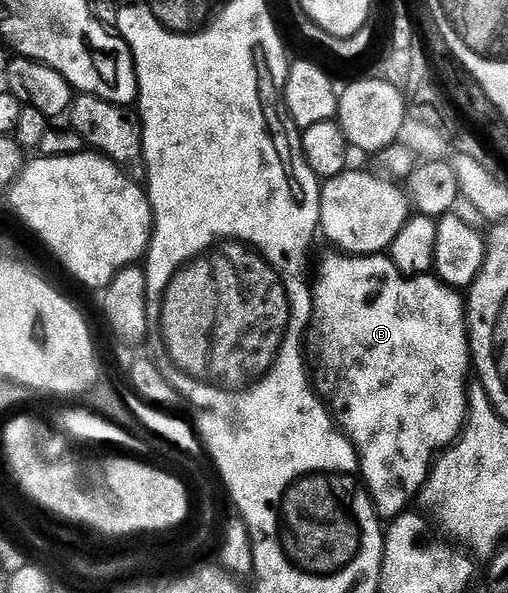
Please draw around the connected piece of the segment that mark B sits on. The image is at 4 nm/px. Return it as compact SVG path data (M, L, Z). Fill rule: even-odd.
M332 251L332 254L314 273L312 291L312 323L306 334L306 357L310 362L310 377L318 386L321 398L330 406L330 412L345 437L351 441L360 457L360 476L364 488L371 495L376 505L376 512L384 519L395 519L409 508L408 505L420 493L420 488L428 481L428 472L432 469L432 460L443 454L463 434L470 412L470 377L466 363L474 363L474 357L466 357L464 347L456 347L454 337L460 337L460 317L466 312L466 301L459 297L453 286L432 275L409 277L392 261L388 255L353 255L343 251ZM438 329L444 329L438 337Z

